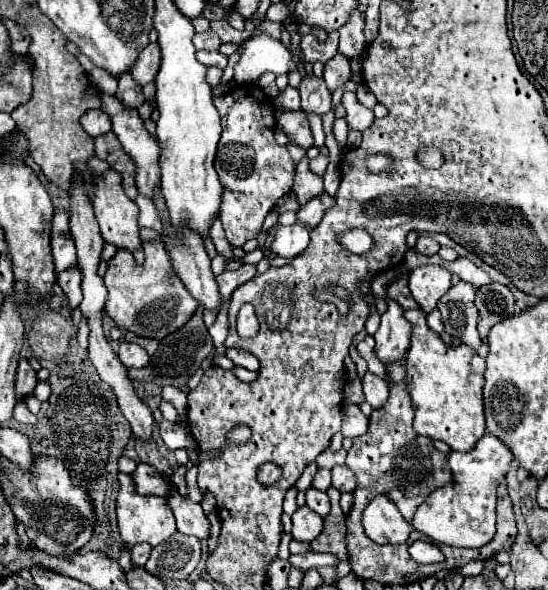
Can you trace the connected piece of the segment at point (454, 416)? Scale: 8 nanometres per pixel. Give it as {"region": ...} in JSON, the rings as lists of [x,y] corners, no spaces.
{"region":[[[421,309],[405,311],[405,319],[413,325],[411,347],[405,357],[407,393],[415,407],[413,427],[419,435],[445,441],[455,451],[471,451],[485,435],[481,393],[485,359],[467,345],[445,345],[439,333],[427,327],[425,313]]]}

